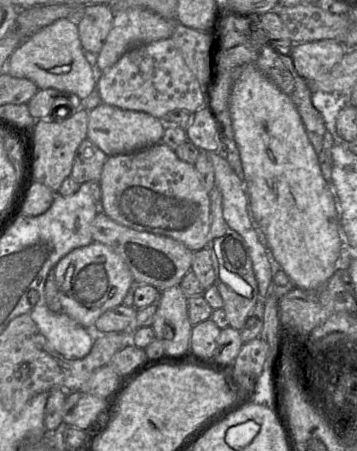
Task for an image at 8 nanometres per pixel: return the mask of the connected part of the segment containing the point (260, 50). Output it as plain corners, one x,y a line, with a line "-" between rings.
228,16
221,27
221,51
217,56
217,78
210,96
210,106
223,129
221,134
221,146
224,148
224,151
221,152
221,154
228,161
237,176
244,181
244,170
240,159
239,149
234,138
229,110
229,98
232,87
245,65
255,66
266,78
291,98
300,114
308,138
317,153
322,175
328,184
334,201
336,202
336,211
339,215
339,198
331,177
333,168
332,148
336,141
326,129
321,113
313,105
308,82
296,73
291,58
278,54
270,45
254,40
254,26
250,28
250,23
245,17

